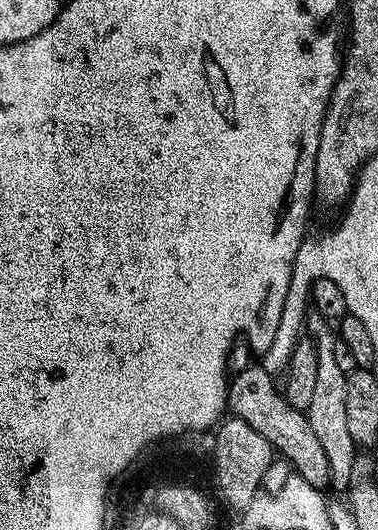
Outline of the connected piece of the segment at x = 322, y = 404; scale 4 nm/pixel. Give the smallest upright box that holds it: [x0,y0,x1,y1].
[305,312,356,484]

